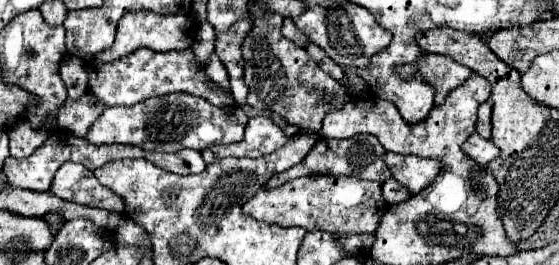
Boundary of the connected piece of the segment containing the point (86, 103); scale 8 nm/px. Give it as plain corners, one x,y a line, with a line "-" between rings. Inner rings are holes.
88,92
78,100
68,98
60,108
58,128
78,138
84,138
88,134
88,128
92,128
92,124
98,120
102,110
104,110
102,102

